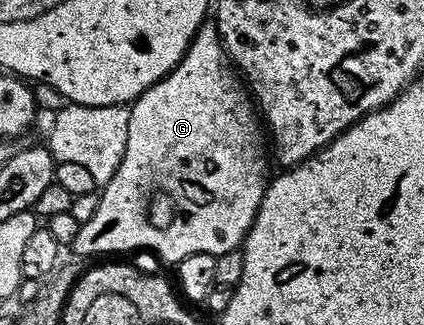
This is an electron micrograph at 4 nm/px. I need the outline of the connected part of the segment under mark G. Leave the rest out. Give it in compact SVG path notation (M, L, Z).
M213 23L202 24L196 31L196 35L190 40L190 46L186 48L186 53L180 59L178 66L167 77L160 79L152 87L148 87L148 91L139 95L129 108L127 146L124 147L123 158L120 159L119 167L112 175L111 181L101 186L98 193L96 215L92 215L92 219L88 219L88 223L78 226L78 234L72 246L73 252L78 252L77 256L85 259L84 257L94 257L97 253L126 255L122 253L128 252L129 249L151 249L152 252L159 253L164 260L177 263L183 261L188 255L207 253L216 258L224 251L239 248L245 241L246 232L252 227L262 197L266 194L268 184L266 153L268 157L268 145L264 140L264 125L260 120L255 102L252 100L252 94L244 84L238 70L234 68L234 62L226 53L218 34L217 25Z

